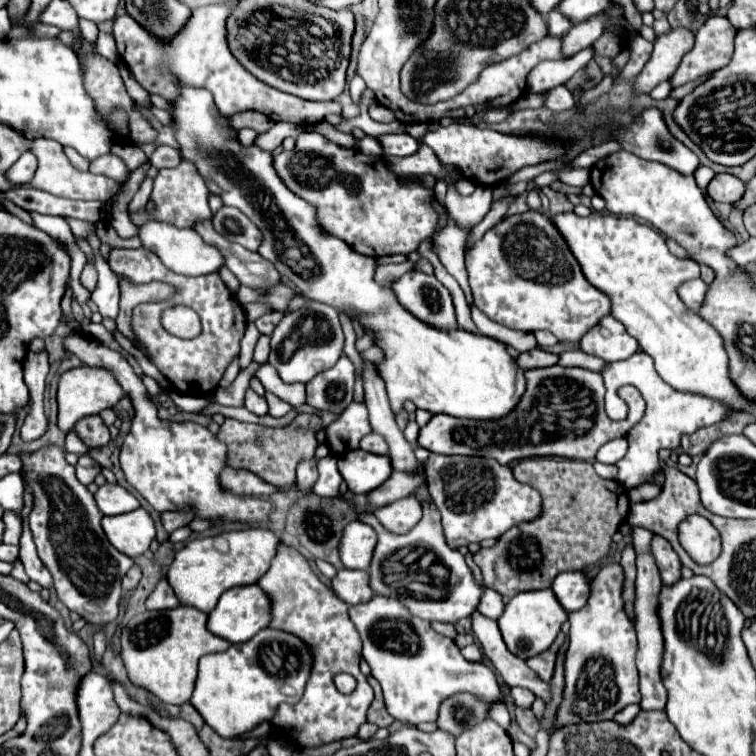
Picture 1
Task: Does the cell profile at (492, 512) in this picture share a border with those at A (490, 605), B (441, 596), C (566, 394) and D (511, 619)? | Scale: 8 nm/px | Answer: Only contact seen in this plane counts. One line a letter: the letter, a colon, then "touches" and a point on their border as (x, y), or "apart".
A: apart
B: touches (442, 527)
C: touches (471, 455)
D: apart

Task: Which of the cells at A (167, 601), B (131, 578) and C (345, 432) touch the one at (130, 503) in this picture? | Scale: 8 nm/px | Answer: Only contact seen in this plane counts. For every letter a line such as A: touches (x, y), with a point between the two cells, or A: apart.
A: apart
B: apart
C: apart

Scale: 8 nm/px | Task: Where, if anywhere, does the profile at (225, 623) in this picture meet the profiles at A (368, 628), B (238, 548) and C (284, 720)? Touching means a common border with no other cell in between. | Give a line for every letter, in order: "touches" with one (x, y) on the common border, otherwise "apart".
A: apart
B: touches (228, 590)
C: touches (269, 600)

